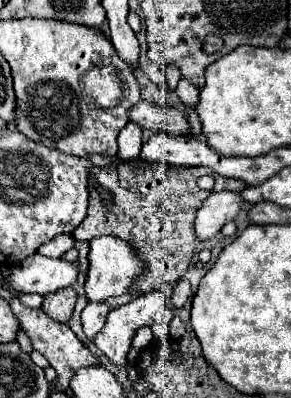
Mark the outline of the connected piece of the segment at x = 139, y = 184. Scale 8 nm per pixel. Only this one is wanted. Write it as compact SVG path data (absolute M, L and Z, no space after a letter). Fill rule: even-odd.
M141 157L133 159L133 161L117 161L115 165L93 167L89 171L89 175L91 175L89 187L93 187L93 183L99 183L99 185L103 185L105 189L109 189L113 193L113 205L103 205L99 201L97 191L91 189L89 191L87 217L73 231L73 237L79 239L79 241L91 241L99 235L113 235L113 237L119 237L119 239L127 241L133 247L133 251L139 253L139 259L145 265L145 271L131 285L129 295L139 295L139 293L145 293L145 291L151 291L151 289L161 289L167 299L171 298L175 283L177 284L182 278L185 271L187 271L187 267L193 261L195 249L199 245L199 243L195 243L195 213L203 205L207 195L211 195L213 191L243 191L245 187L249 187L247 183L243 183L239 179L227 179L227 177L215 175L207 167L175 167L175 165L169 165L165 161L145 161ZM201 175L213 175L215 177L215 187L211 191L205 191L197 185L197 179Z

